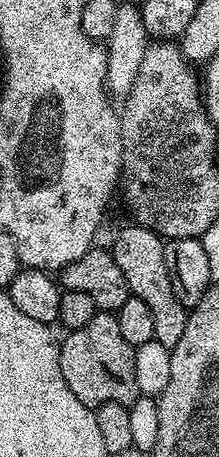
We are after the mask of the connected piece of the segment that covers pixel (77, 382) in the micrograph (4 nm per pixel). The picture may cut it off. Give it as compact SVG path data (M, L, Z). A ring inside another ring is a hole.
M97 312L87 326L69 332L60 341L59 366L63 370L63 382L71 386L71 394L89 408L96 410L103 402L119 402L130 405L139 395L135 386L135 354L119 330L116 315Z

